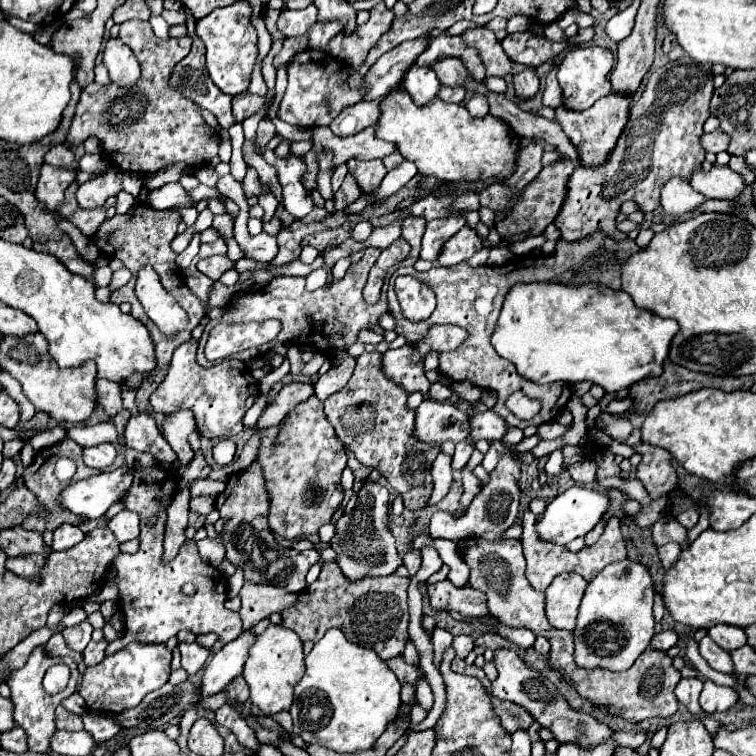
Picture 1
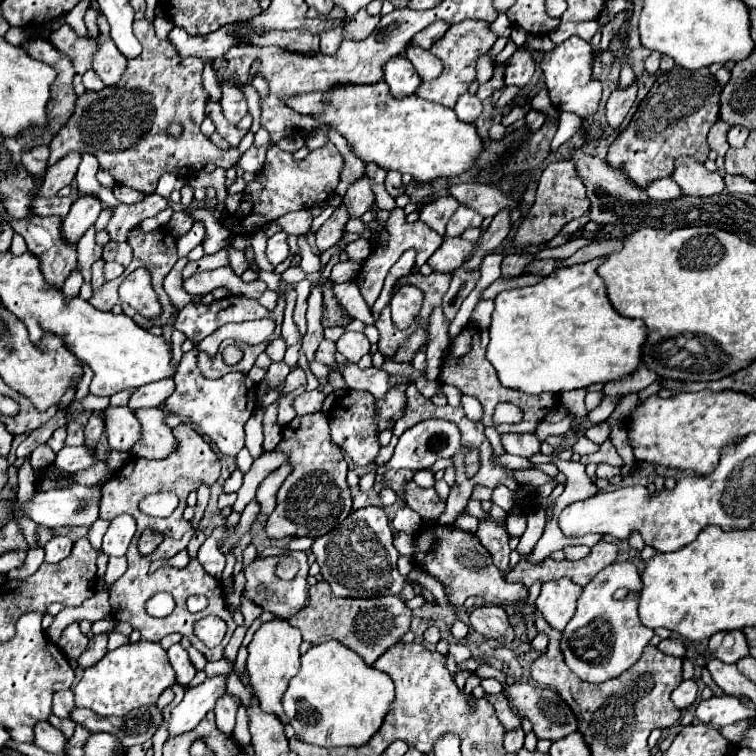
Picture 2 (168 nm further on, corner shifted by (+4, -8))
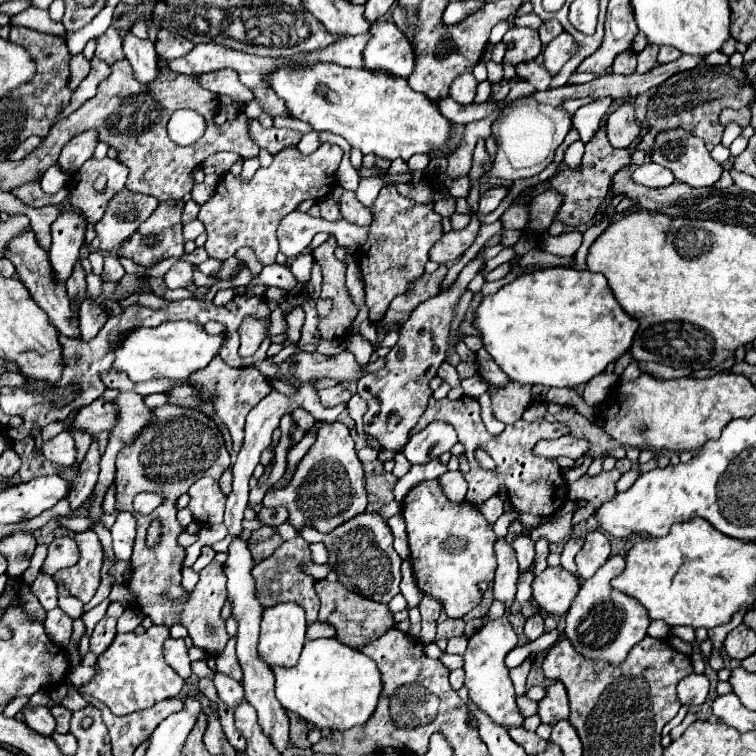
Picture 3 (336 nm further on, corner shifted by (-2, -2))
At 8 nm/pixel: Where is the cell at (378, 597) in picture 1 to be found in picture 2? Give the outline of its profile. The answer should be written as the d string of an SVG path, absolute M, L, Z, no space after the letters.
M321 579L309 589L307 605L295 615L291 615L287 621L303 633L305 641L319 645L323 641L335 639L339 643L345 643L357 655L361 655L367 665L373 665L409 631L411 609L399 595L383 595L373 599L339 599L331 593L329 583Z

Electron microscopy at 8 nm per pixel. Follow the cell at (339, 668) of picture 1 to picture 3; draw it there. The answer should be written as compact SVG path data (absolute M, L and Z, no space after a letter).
M337 639L307 641L297 665L273 665L271 671L275 675L279 703L313 723L317 729L345 731L353 725L363 725L373 715L381 693L381 673L375 667L375 661Z

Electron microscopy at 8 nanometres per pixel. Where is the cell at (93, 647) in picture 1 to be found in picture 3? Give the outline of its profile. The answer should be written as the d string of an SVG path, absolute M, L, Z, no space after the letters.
M103 617L97 625L95 625L95 629L93 629L93 635L91 635L91 651L95 653L95 655L101 655L109 645L111 645L111 641L115 639L115 623L117 623L117 619L113 619L113 617Z

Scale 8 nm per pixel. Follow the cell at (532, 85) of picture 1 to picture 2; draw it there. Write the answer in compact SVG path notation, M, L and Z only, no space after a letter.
M517 49L505 67L505 85L527 89L535 73L535 61L527 49Z

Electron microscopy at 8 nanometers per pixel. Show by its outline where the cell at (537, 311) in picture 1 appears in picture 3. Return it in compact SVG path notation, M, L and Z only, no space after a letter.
M551 267L541 271L521 273L511 283L503 285L495 295L481 299L475 309L475 329L483 341L485 351L509 375L511 381L521 385L547 385L547 387L577 387L605 371L607 365L629 351L637 321L629 317L613 297L607 279L599 273L577 271L573 267Z

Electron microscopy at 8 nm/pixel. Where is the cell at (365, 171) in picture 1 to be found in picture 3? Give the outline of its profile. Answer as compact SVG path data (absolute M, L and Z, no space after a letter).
M345 191L339 199L339 209L341 209L341 217L349 223L355 223L359 227L369 227L373 221L371 211L357 201L355 191Z

